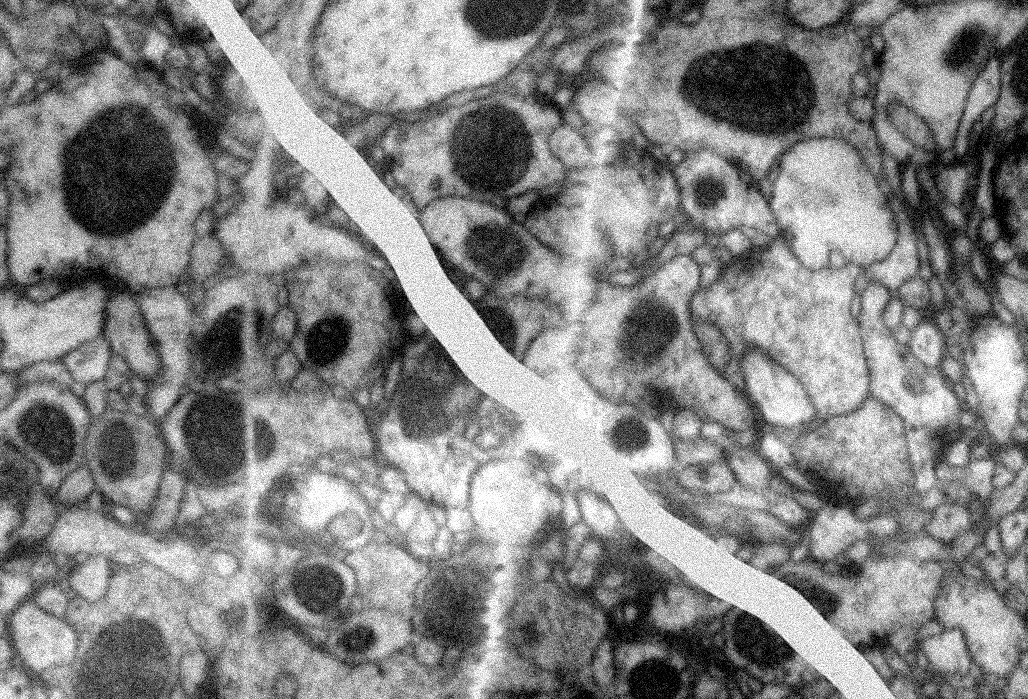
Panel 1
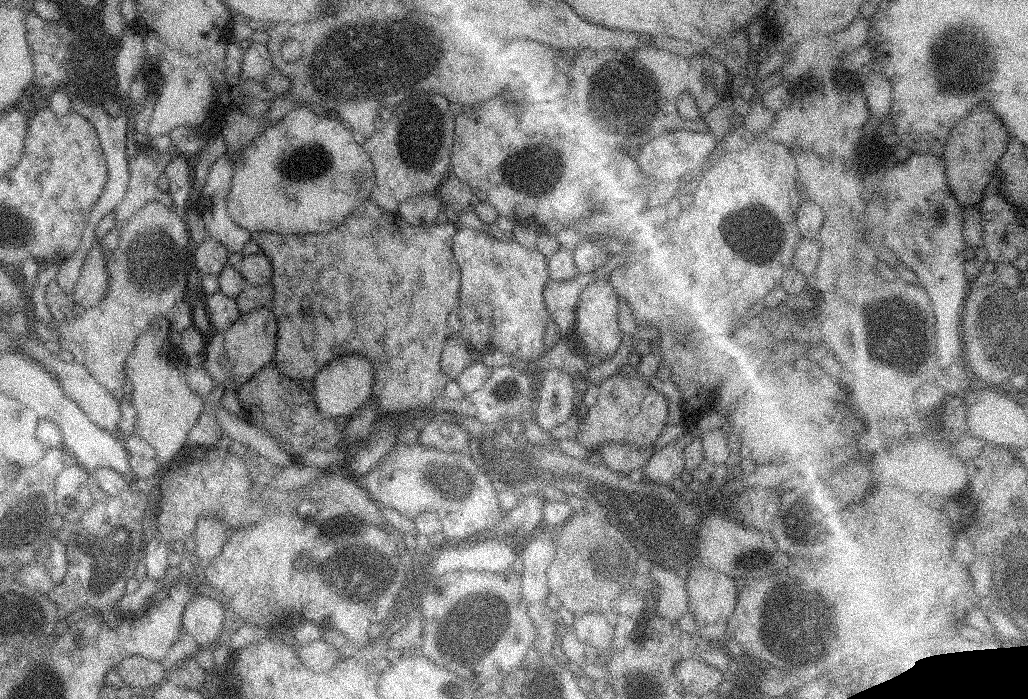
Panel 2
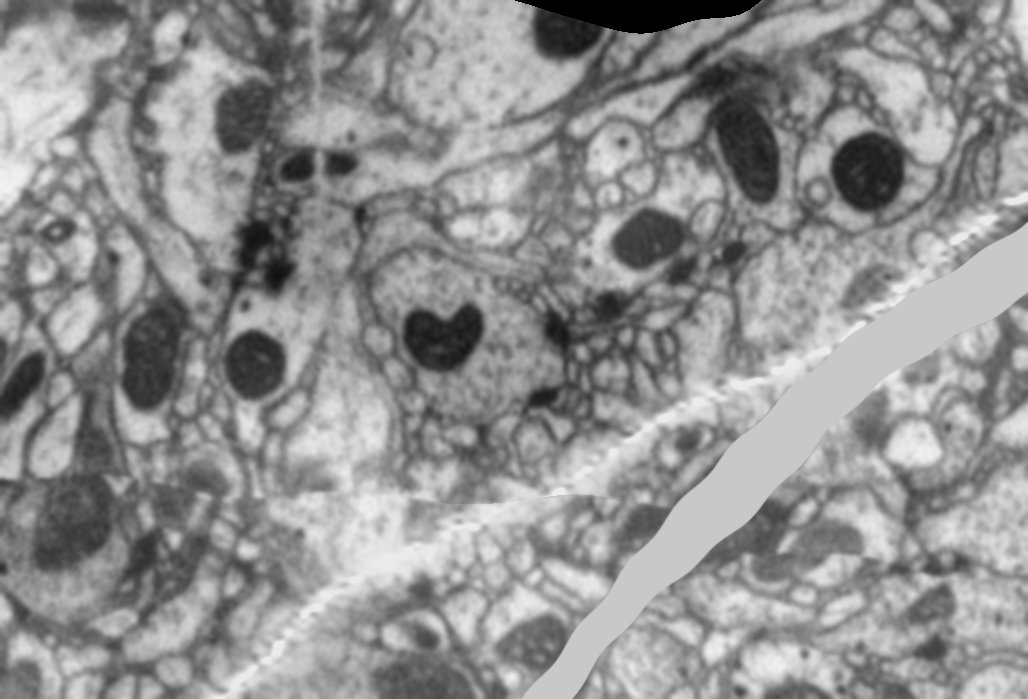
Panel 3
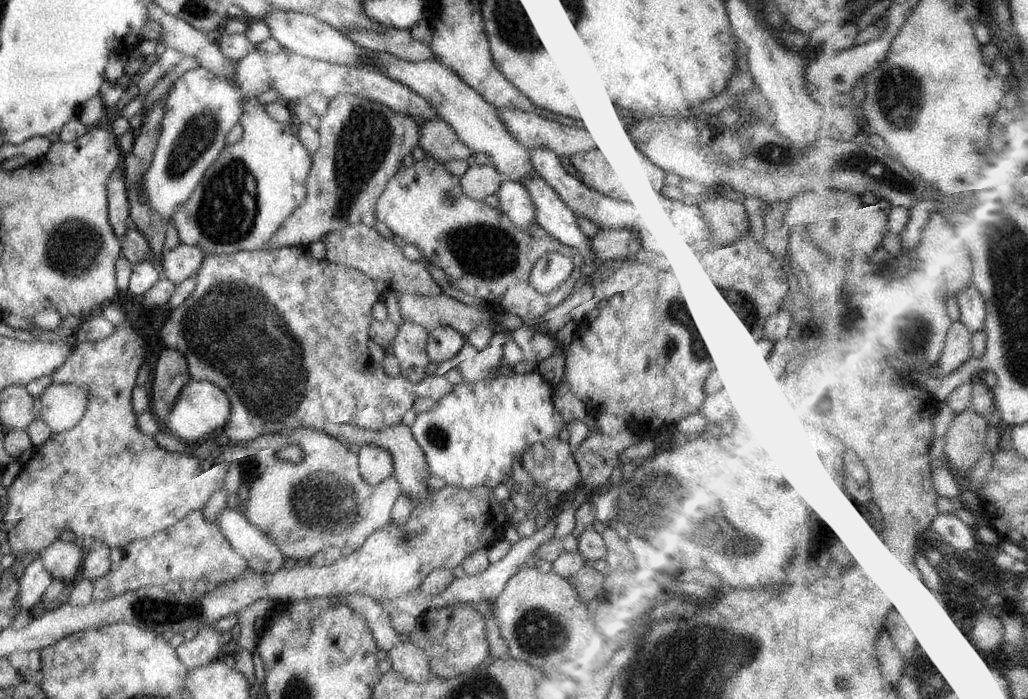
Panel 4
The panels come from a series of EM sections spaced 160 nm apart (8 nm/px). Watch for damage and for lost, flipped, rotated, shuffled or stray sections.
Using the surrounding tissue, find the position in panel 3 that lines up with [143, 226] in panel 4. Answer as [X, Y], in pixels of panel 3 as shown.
[962, 203]

